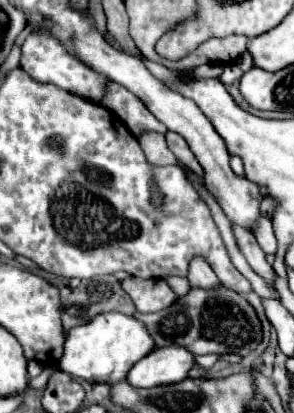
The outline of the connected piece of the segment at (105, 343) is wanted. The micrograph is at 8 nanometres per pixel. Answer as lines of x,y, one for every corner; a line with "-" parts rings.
120,312
98,314
92,322
84,326
70,328
64,340
64,352
58,362
58,368
74,378
82,378
86,382
98,384
116,384
126,378
128,370
146,356
154,348
150,334
144,324
140,324
132,316
124,316

